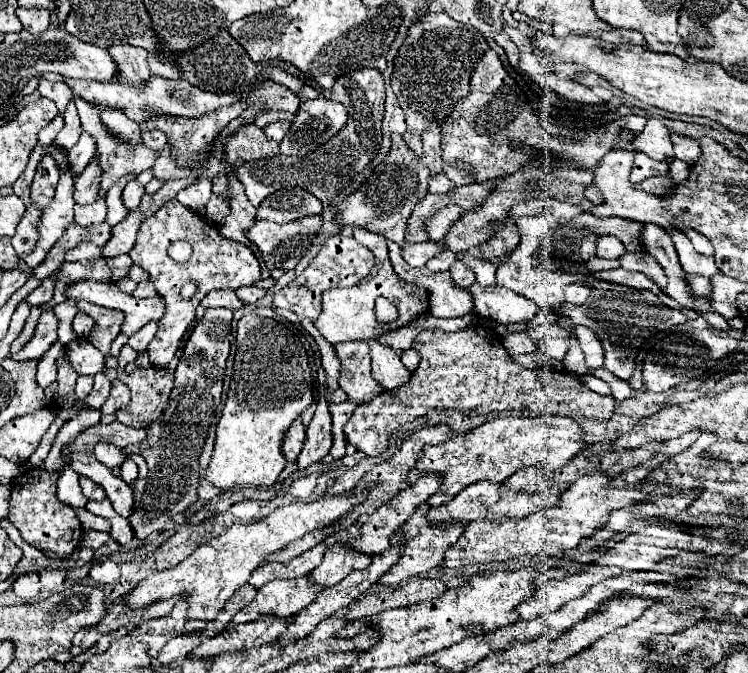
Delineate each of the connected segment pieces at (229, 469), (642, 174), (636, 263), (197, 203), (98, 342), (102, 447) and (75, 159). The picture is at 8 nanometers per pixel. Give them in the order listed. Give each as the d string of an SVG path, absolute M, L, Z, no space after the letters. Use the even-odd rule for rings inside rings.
M246 314L238 320L234 372L216 428L216 444L206 478L228 490L234 486L274 486L286 466L282 440L292 422L312 404L308 352L288 322Z
M634 152L634 168L632 168L632 174L630 174L630 182L638 184L654 174L666 174L668 172L668 162L660 162L660 160L654 160L650 156L646 156L644 152Z
M626 252L624 256L620 256L620 266L626 270L638 270L644 272L648 278L656 280L656 284L664 290L666 288L666 274L664 270L658 266L658 262L654 258L650 258L650 254L646 252Z
M200 176L194 186L188 186L188 188L178 192L178 200L186 208L190 208L194 212L202 212L206 202L210 200L210 188L212 188L212 182L208 178L204 178L204 176Z
M85 301L78 302L77 307L84 313L91 313L96 324L92 328L90 342L108 356L110 344L118 336L120 326L124 322L124 314L120 310L105 308Z
M98 442L98 444L94 446L94 456L96 456L96 460L100 460L102 464L106 464L108 468L120 466L120 464L126 460L126 456L122 454L122 450L116 448L114 444L108 444L108 442Z
M82 132L80 142L70 150L70 164L74 166L74 172L80 174L90 164L94 154L96 154L96 140L88 132Z

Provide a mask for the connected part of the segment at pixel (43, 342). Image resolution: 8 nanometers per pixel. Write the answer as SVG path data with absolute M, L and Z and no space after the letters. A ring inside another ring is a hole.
M42 312L34 336L30 338L30 342L20 352L12 354L12 358L18 360L18 362L22 362L22 360L36 360L36 358L44 356L44 352L54 342L56 342L56 316L52 312Z

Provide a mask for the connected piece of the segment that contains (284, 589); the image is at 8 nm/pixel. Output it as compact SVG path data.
M304 574L294 580L274 578L266 586L262 586L256 598L232 618L228 628L236 626L238 622L250 622L260 614L276 614L280 618L298 614L302 608L314 602L322 590L322 586L310 582L310 574Z

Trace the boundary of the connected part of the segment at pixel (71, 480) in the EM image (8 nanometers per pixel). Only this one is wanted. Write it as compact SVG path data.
M62 470L60 478L58 478L58 500L66 502L72 508L78 506L86 506L86 496L80 494L80 482L78 482L78 474L74 470Z

